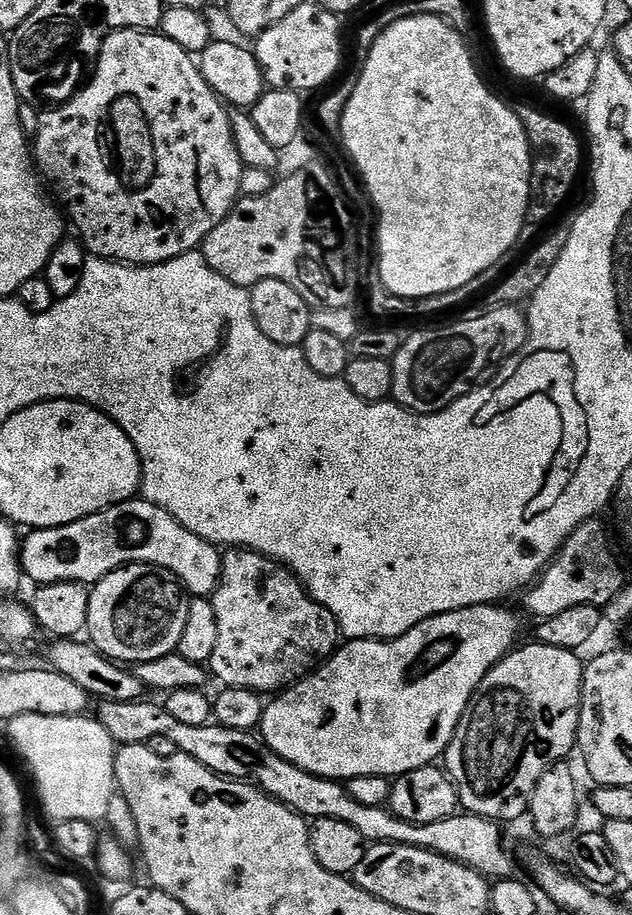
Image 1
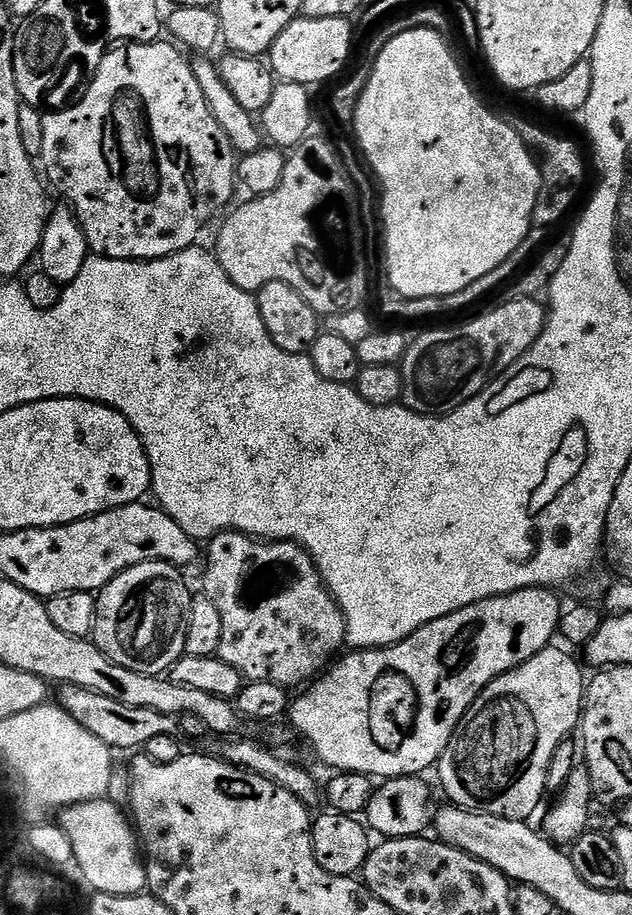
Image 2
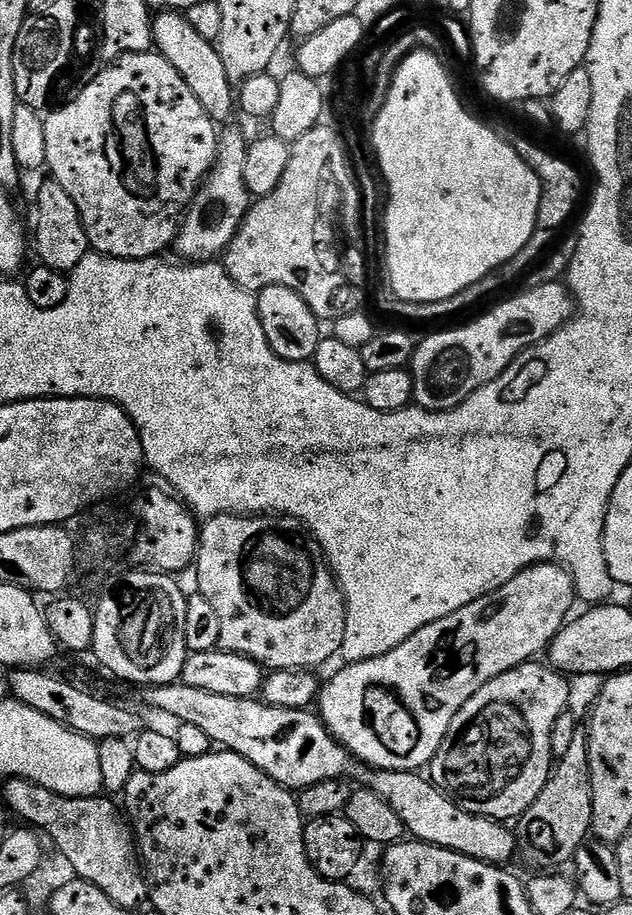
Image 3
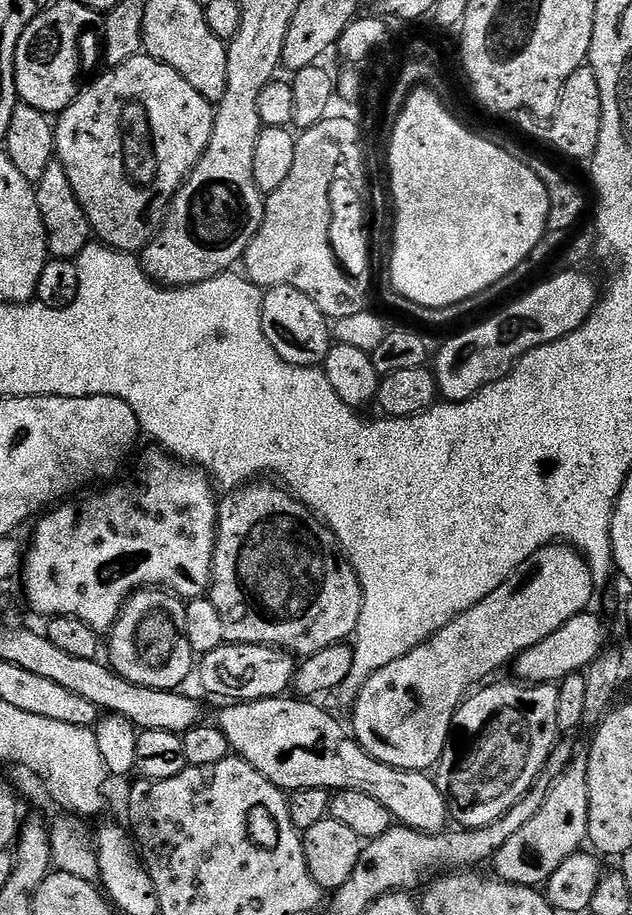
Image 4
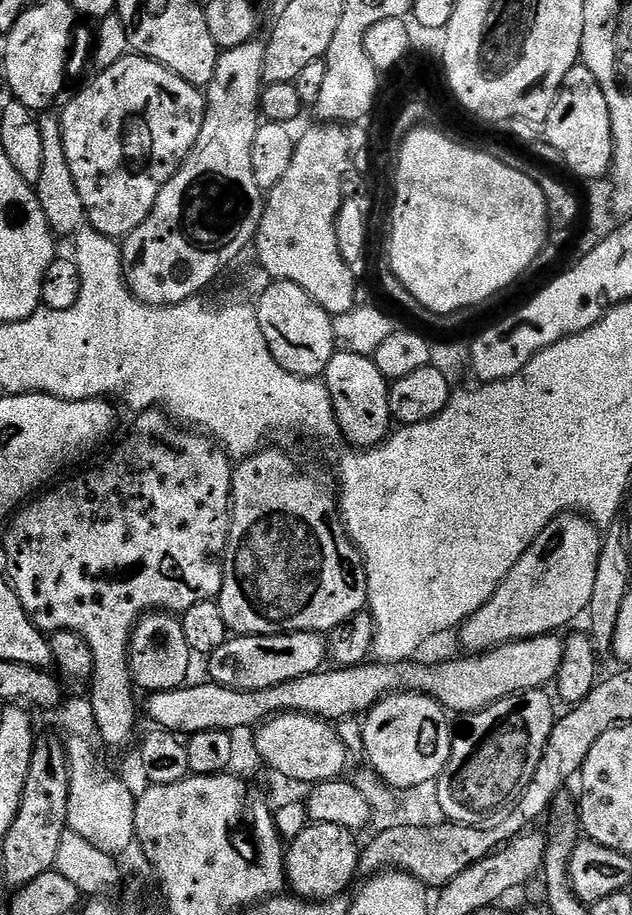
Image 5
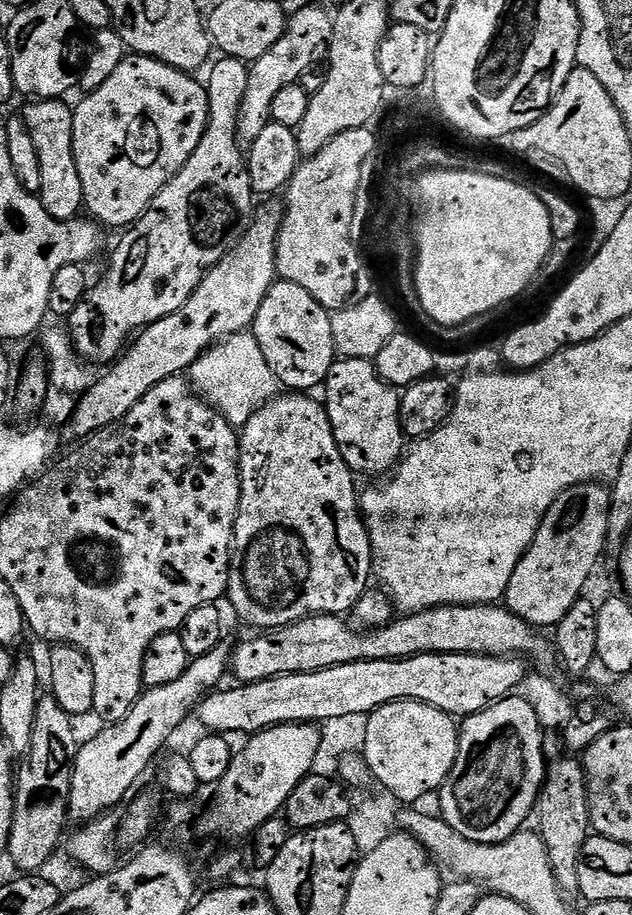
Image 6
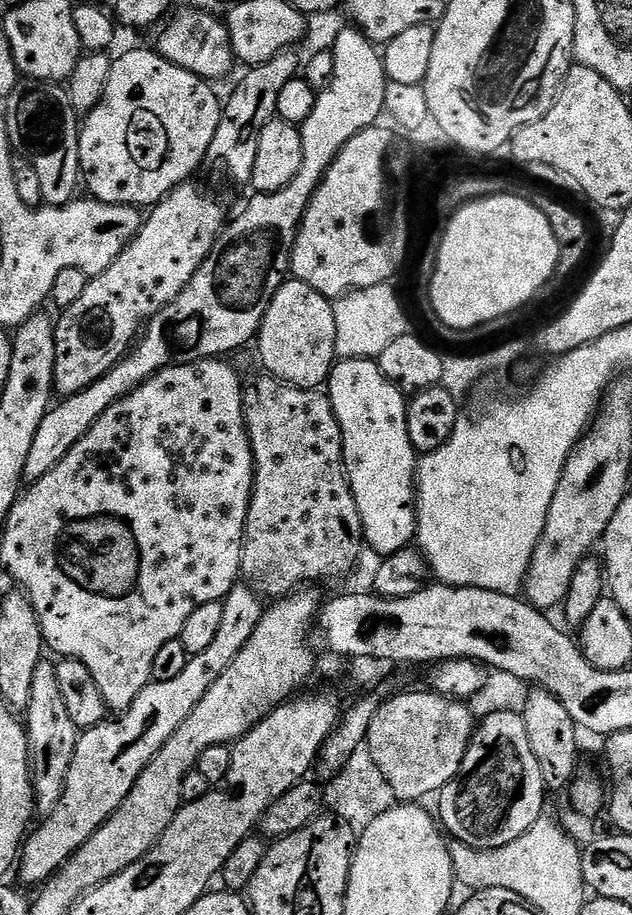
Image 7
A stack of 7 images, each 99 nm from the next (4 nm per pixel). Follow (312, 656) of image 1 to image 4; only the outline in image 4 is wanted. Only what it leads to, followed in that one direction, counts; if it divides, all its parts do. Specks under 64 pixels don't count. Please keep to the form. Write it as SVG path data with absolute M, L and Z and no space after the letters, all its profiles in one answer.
M248 482L221 499L216 514L216 549L212 555L210 599L222 614L229 644L270 644L303 658L326 646L347 641L355 633L362 610L356 571L340 550L331 528L283 487Z

